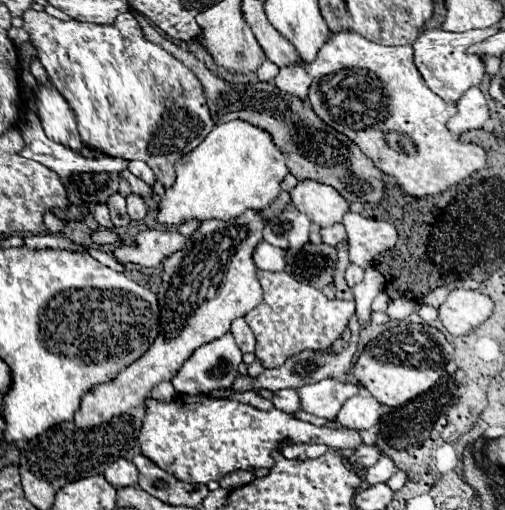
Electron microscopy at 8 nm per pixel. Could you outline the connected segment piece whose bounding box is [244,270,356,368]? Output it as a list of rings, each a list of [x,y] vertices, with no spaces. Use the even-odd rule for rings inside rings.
[[[258,270],[258,280],[264,290],[264,300],[244,318],[256,336],[256,358],[262,360],[264,368],[278,368],[302,350],[322,350],[332,346],[334,340],[342,336],[356,310],[354,302],[328,300],[320,290],[298,284],[292,276],[282,272]]]

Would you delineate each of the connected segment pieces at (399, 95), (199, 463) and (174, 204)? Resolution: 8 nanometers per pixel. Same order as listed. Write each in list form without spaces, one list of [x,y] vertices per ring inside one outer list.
[[[342,30],[328,38],[308,74],[314,76],[308,100],[316,116],[348,136],[376,168],[398,182],[404,194],[414,198],[442,194],[486,164],[484,148],[462,144],[448,132],[446,120],[456,108],[426,86],[412,60],[412,46],[380,46]]]
[[[176,396],[172,402],[146,398],[146,416],[138,436],[144,456],[188,484],[208,484],[212,480],[220,482],[236,470],[272,468],[272,452],[280,450],[282,442],[326,444],[334,450],[356,448],[362,442],[358,430],[320,428],[278,408],[264,412],[230,398],[198,398],[200,402],[196,404],[190,400],[192,398],[188,396]]]
[[[232,120],[220,126],[214,126],[214,130],[206,136],[206,140],[182,156],[176,162],[176,180],[170,188],[166,188],[164,196],[158,202],[158,224],[162,226],[182,226],[188,220],[236,220],[236,216],[244,214],[246,210],[256,210],[264,212],[266,208],[272,206],[272,202],[280,194],[280,180],[288,174],[286,162],[282,152],[274,146],[272,138],[268,132],[242,122],[242,120]]]

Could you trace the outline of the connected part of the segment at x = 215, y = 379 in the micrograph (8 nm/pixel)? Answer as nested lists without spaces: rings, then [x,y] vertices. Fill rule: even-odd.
[[[228,332],[218,340],[212,340],[204,346],[200,346],[184,364],[182,368],[176,372],[176,376],[172,378],[172,386],[178,394],[210,394],[212,390],[218,388],[228,388],[232,384],[232,380],[238,374],[238,366],[242,362],[242,352],[234,342],[234,336]],[[212,370],[212,372],[210,372]]]

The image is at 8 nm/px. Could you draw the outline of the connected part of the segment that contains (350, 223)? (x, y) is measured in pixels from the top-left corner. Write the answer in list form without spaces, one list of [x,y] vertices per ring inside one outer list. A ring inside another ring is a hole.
[[[351,211],[347,213],[342,224],[349,233],[349,247],[354,254],[350,254],[350,261],[366,269],[373,265],[378,254],[396,246],[396,228],[384,220],[371,220]]]

